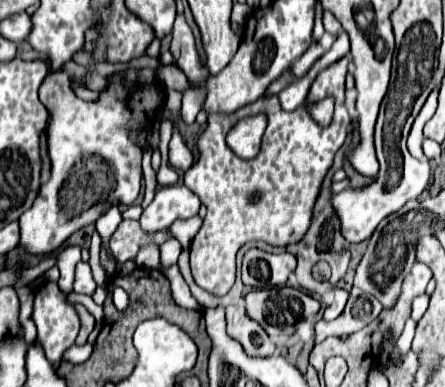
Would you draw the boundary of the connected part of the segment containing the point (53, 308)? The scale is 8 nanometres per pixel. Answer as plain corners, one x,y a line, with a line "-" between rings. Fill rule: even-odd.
55,283
51,299
45,299
45,291
35,293
33,301
33,321
37,325
37,339
45,347
45,353
51,363
59,363
63,353
75,345
75,339
81,329
79,315
75,305
69,303
67,293
59,289

